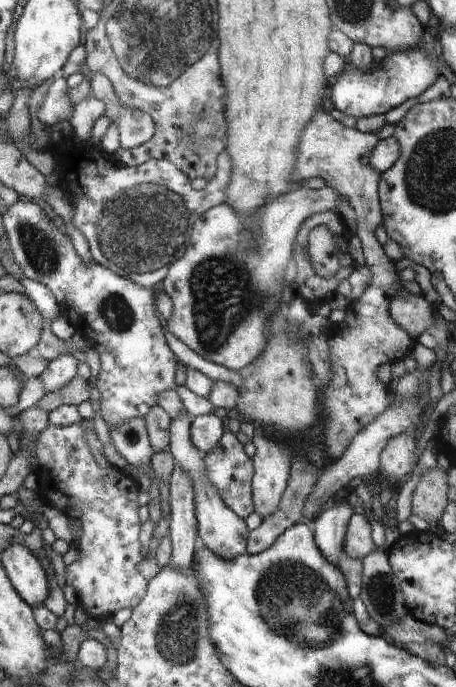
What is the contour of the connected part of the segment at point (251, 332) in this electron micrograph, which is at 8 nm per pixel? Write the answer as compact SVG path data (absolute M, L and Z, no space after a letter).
M297 185L276 200L266 200L266 204L250 216L242 216L237 209L225 203L198 216L194 231L190 232L185 256L170 268L169 276L159 287L159 291L168 294L174 308L172 318L164 320L164 328L209 362L240 372L250 368L266 354L274 336L274 319L278 312L286 311L288 297L295 289L287 277L294 272L294 246L302 224L310 216L335 210L344 202L348 203L348 198L330 186L311 190Z

